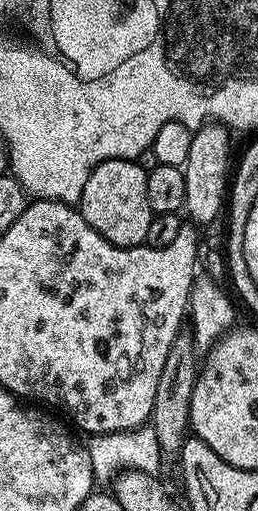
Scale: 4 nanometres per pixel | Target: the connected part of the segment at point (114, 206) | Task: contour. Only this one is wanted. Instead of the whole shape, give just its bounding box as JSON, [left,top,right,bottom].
[79,158,153,246]

